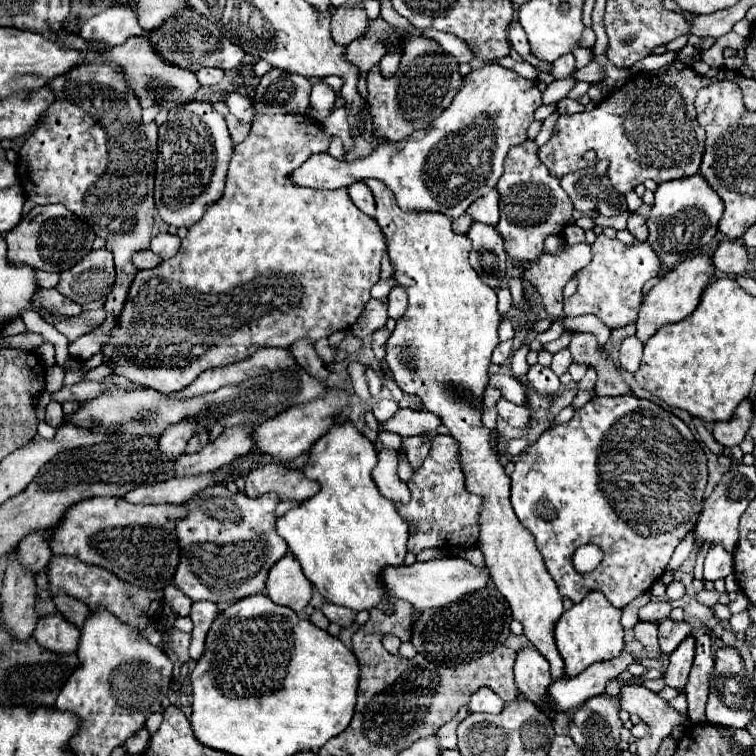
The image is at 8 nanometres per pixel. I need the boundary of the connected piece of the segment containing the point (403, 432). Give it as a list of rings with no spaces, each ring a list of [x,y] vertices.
[[[406,408],[406,410],[398,410],[390,420],[382,422],[380,430],[388,430],[388,432],[394,432],[394,434],[406,438],[406,436],[414,436],[420,432],[436,430],[438,424],[440,424],[440,420],[432,412],[428,412],[428,410],[414,412],[414,410]]]

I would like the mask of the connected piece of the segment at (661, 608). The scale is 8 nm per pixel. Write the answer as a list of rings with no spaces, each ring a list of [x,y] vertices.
[[[666,600],[660,602],[648,602],[646,606],[640,608],[640,620],[664,620],[672,610],[672,604]]]

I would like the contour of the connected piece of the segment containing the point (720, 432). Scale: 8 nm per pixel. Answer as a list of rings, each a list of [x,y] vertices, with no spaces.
[[[744,400],[742,404],[738,404],[734,416],[726,424],[720,424],[720,422],[714,424],[712,434],[718,444],[732,448],[744,440],[750,424],[752,424],[752,406],[748,400]]]

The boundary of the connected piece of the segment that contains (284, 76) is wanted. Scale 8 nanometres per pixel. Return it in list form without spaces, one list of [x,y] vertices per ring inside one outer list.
[[[272,68],[254,90],[256,114],[304,114],[312,82],[304,76]]]

